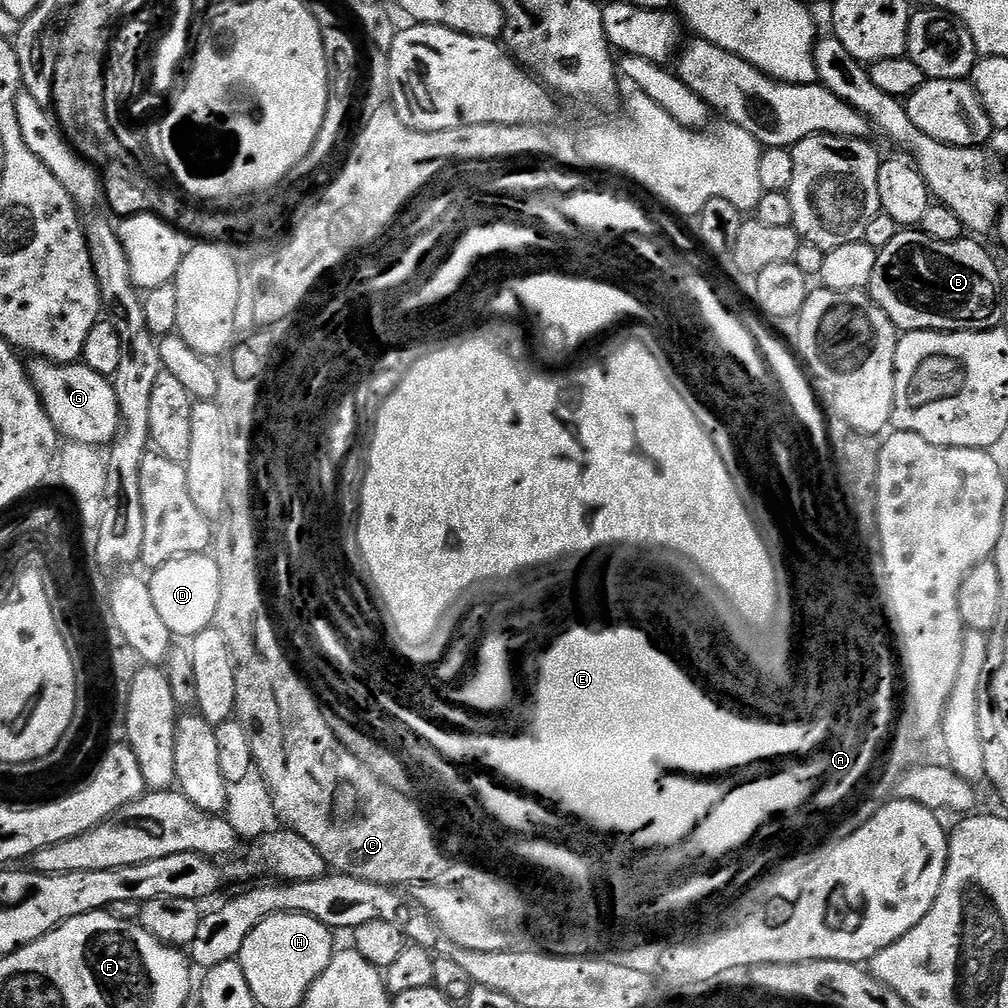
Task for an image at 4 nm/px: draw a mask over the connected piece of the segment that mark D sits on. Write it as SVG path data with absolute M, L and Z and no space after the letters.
M208 552L176 556L155 569L148 580L148 589L158 615L162 617L162 622L166 622L166 630L170 630L176 638L191 638L213 627L218 610L218 594L222 594L225 578L221 561L215 560Z

